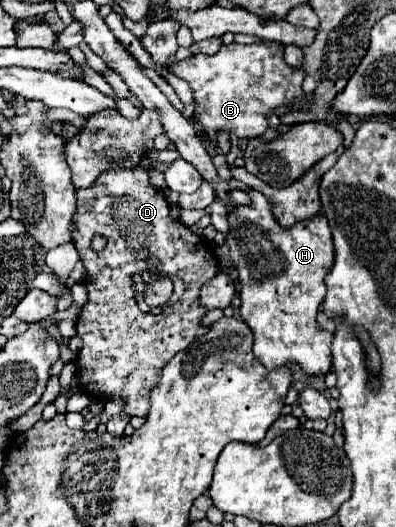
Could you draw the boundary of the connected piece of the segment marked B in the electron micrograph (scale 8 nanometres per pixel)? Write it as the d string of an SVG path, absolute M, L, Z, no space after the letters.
M252 43L224 45L216 55L194 55L174 67L172 73L182 75L194 91L194 117L206 127L212 141L220 131L228 131L232 139L252 139L268 129L266 113L282 105L300 105L304 99L302 69L292 69L284 61L284 45L280 43Z

